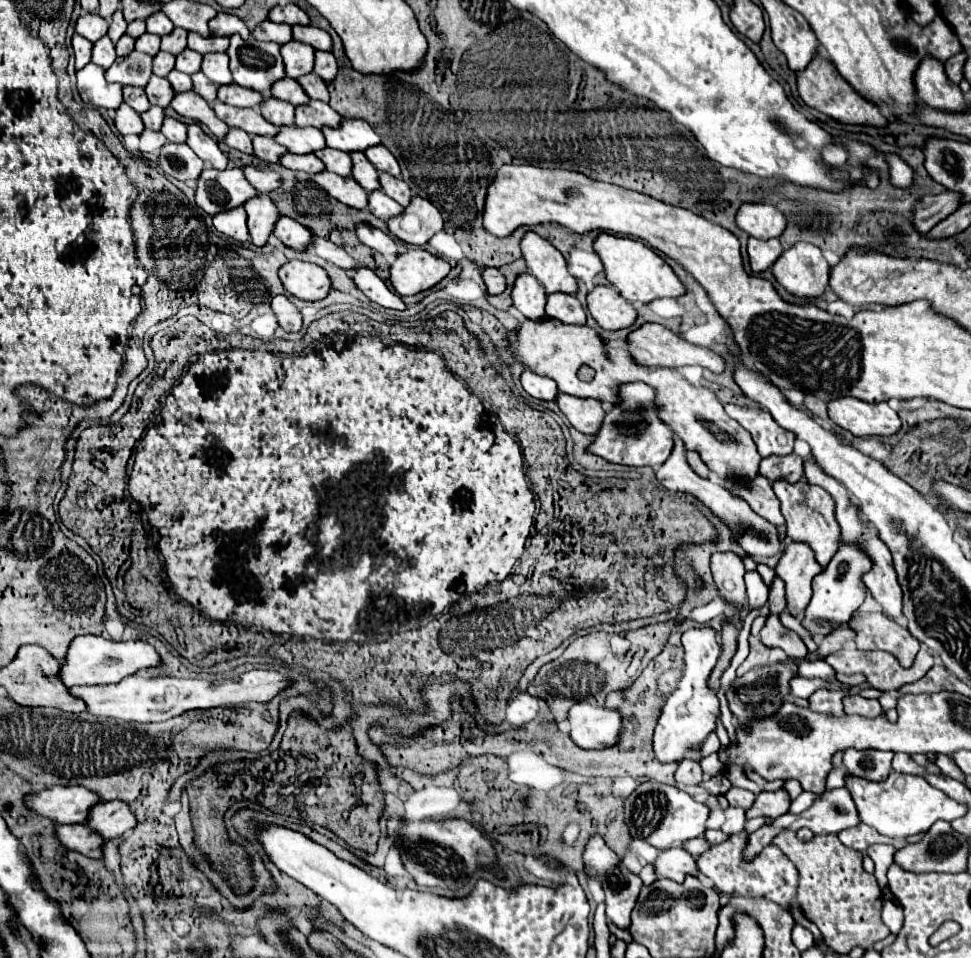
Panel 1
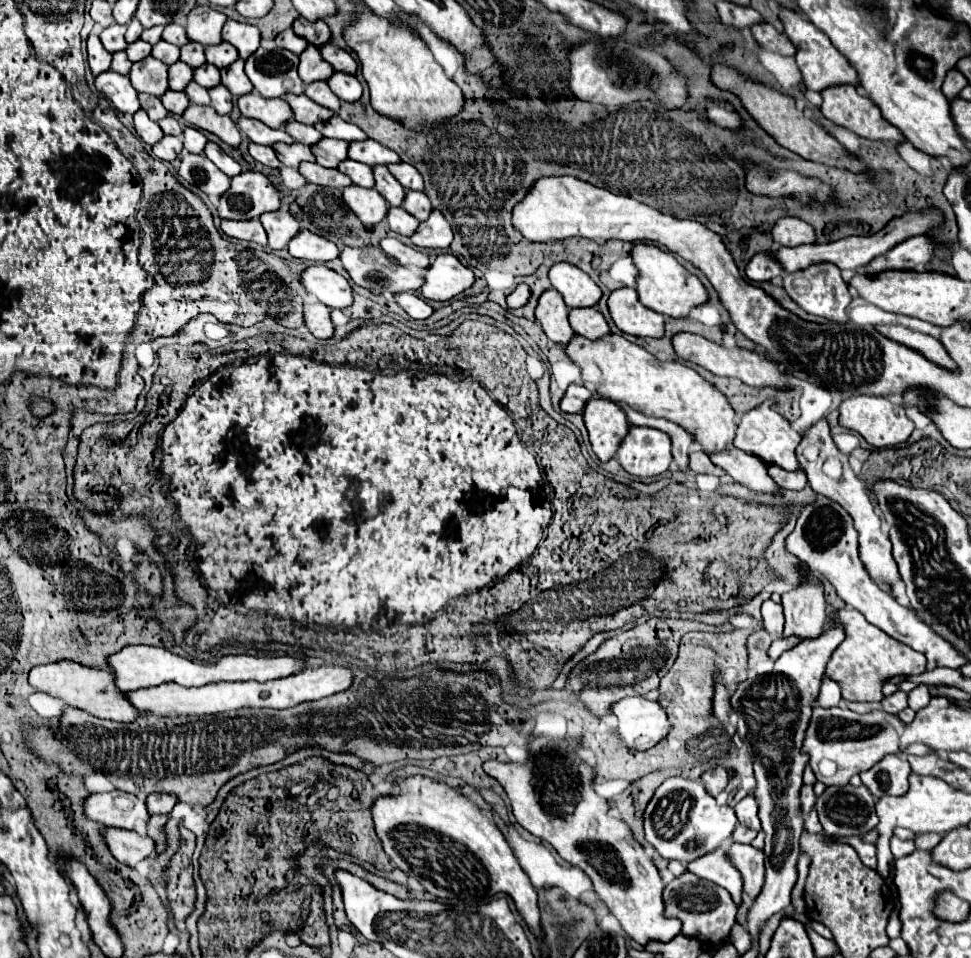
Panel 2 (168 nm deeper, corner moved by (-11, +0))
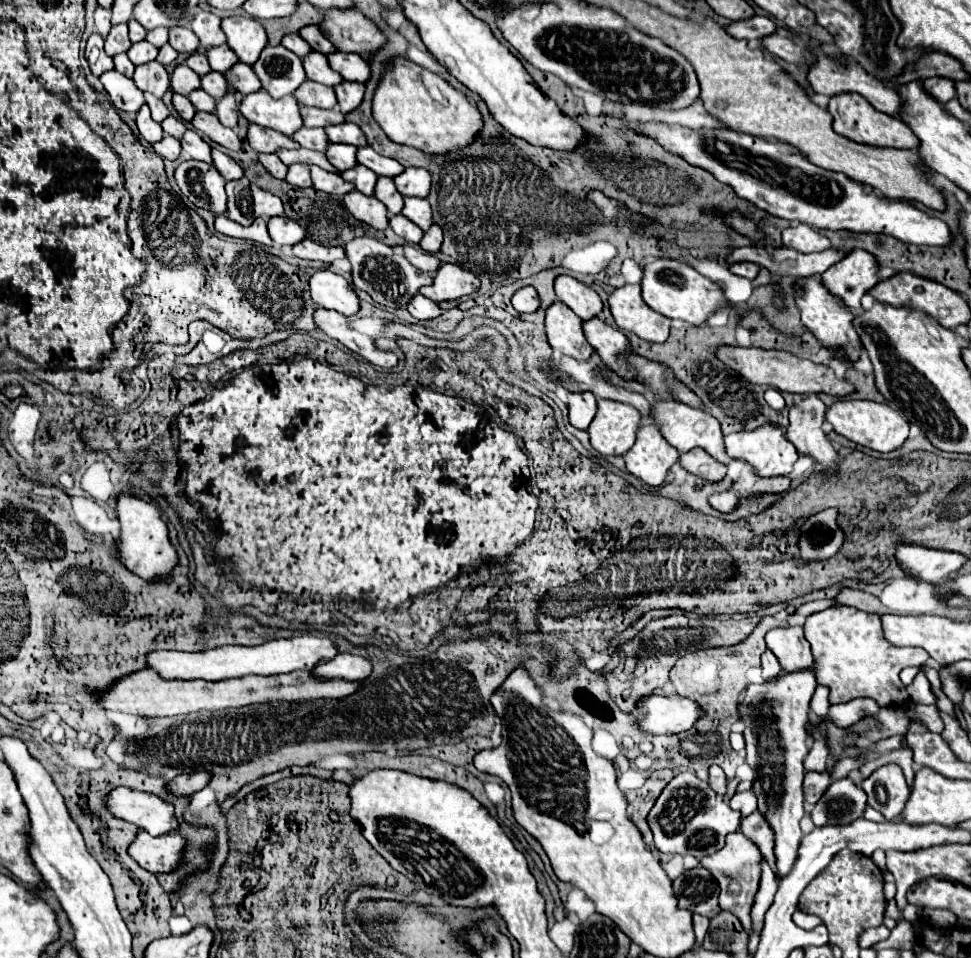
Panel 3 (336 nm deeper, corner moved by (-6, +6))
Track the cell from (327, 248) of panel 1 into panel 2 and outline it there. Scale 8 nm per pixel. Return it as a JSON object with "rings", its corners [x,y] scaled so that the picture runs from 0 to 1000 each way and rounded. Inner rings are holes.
{"rings":[[[353,259],[353,280],[374,301],[386,307],[399,303],[399,307],[423,305],[436,296],[436,290],[421,284],[417,278],[405,273],[390,259]]]}

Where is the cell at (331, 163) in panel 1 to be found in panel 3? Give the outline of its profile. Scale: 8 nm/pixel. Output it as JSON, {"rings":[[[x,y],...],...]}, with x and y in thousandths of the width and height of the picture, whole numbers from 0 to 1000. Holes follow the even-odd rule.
{"rings":[[[369,171],[369,173],[360,175],[360,177],[356,177],[356,180],[352,182],[352,186],[354,186],[356,190],[363,190],[369,200],[373,200],[373,203],[377,203],[377,205],[383,205],[389,184],[387,184],[383,177],[379,177],[379,175],[375,175],[373,171]]]}

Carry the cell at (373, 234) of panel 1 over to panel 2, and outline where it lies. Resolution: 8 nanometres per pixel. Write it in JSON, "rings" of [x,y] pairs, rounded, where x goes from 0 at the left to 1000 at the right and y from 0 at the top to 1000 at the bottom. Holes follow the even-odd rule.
{"rings":[[[394,248],[390,253],[390,257],[399,267],[403,267],[405,271],[409,271],[415,278],[419,278],[419,276],[427,276],[427,278],[434,278],[434,280],[442,278],[442,267],[438,263],[432,263],[423,257],[417,257],[409,248]]]}

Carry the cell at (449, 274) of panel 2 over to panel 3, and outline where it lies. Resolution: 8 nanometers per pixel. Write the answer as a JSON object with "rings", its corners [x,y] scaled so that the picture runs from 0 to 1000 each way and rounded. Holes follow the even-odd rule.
{"rings":[[[457,276],[453,278],[453,284],[447,288],[447,296],[433,301],[433,305],[435,309],[447,315],[457,315],[457,313],[472,313],[476,309],[482,309],[492,301],[494,301],[494,292],[486,284],[480,284],[470,276]]]}

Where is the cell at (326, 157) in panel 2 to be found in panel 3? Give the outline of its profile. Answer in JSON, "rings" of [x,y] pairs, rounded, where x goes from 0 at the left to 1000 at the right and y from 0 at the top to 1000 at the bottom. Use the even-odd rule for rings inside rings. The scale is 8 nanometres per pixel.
{"rings":[[[340,150],[336,157],[336,163],[350,180],[354,180],[356,175],[365,175],[369,171],[367,152],[360,152],[360,150]]]}

